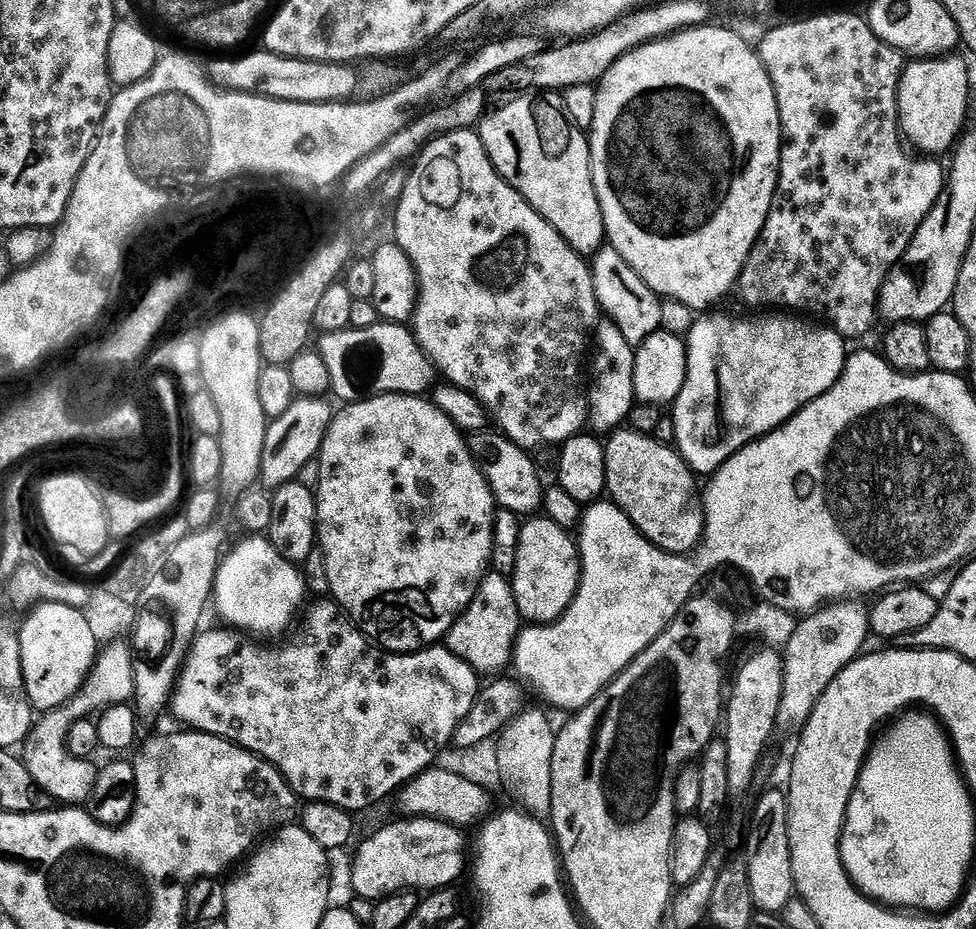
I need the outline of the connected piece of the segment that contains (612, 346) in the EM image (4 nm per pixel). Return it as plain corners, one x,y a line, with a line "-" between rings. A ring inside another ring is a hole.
608,318
599,321
594,333
594,348
600,353
596,356
596,377
592,380
592,389
589,387
586,392
586,416
593,433
608,434
627,421
633,404
637,403
634,390
636,348
623,337
618,325

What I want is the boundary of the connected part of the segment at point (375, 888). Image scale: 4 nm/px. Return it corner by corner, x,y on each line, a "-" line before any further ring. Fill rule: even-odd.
431,816
399,818
360,844
352,860
352,892
378,901
405,890
444,890
464,872
464,836
455,824

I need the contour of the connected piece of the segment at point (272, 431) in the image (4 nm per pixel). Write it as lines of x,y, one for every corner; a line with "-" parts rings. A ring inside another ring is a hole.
297,398
293,400
290,410
269,423
266,430
266,442
262,446
259,483
265,484
268,490
291,484
297,479
299,471
306,462
317,459
324,435
332,425
334,408
324,398

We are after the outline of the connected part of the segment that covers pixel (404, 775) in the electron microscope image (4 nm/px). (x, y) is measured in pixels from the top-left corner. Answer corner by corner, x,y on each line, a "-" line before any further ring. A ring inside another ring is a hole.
331,598
320,600
304,616
304,625
300,628
300,636
292,640
292,644
284,644
281,648
267,648
264,644
255,644
251,635
240,630
224,630
228,632
201,631
190,649
192,662
192,724
198,732
211,736
221,736
239,744
248,752
268,760
284,775
284,781
297,797
305,796
305,801
326,802
347,812
359,814
367,804
380,800
400,790
409,780
419,776
436,763
440,749
453,743
457,726
470,713
476,697
482,689
481,677
470,665
455,654
447,646
429,646
419,652
407,654
385,654
375,643
372,643
347,616
344,609

